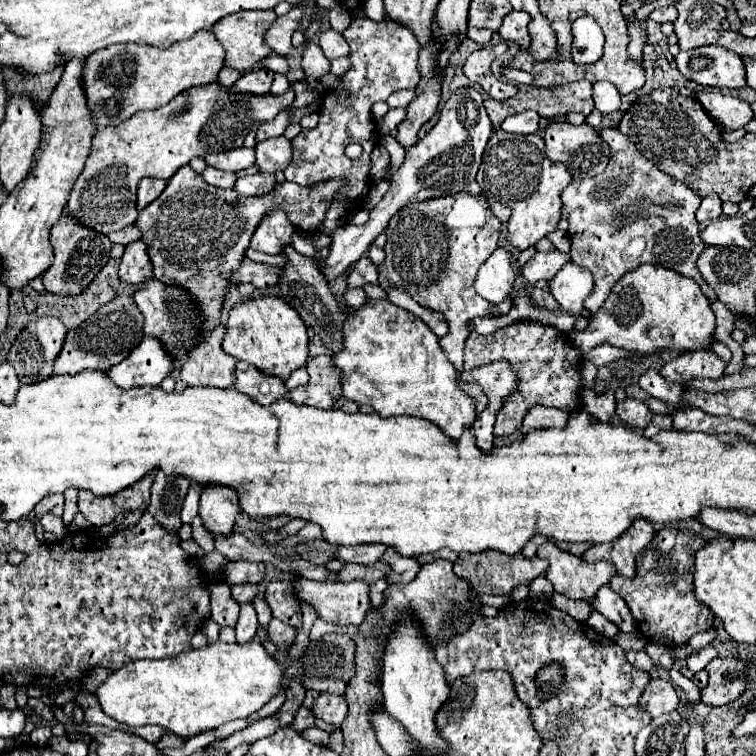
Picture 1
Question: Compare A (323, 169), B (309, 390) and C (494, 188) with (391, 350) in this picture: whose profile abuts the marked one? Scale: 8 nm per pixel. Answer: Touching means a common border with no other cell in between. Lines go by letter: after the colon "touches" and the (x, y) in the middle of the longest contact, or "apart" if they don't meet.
A: apart
B: touches (341, 374)
C: apart

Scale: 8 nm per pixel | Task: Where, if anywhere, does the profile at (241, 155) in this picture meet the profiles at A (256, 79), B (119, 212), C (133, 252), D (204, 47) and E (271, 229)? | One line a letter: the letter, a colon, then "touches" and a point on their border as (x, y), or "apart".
A: apart
B: touches (223, 151)
C: apart
D: apart
E: apart

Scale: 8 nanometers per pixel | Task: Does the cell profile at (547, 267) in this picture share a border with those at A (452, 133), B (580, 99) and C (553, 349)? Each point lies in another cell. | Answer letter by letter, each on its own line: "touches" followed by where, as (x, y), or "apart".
A: apart
B: apart
C: apart

